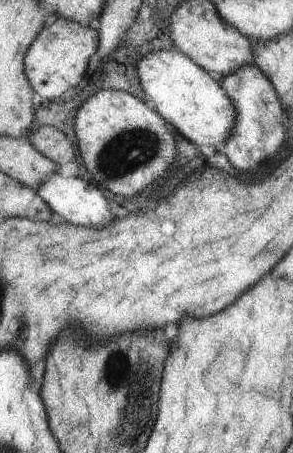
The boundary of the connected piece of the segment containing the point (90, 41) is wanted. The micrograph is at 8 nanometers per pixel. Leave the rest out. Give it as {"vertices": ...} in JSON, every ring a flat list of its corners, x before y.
{"vertices":[[59,17,51,27,43,29,27,55,27,75,37,91,39,101,55,101,61,99,65,93,77,89,89,69,91,57,97,55,101,47,99,41,101,41,99,29,85,27,77,21,63,17]]}

